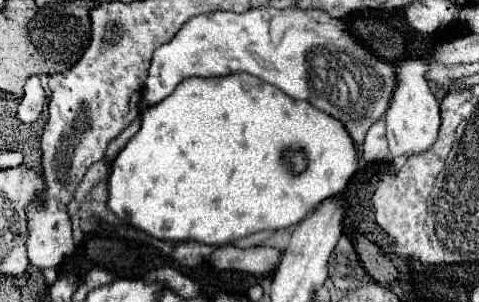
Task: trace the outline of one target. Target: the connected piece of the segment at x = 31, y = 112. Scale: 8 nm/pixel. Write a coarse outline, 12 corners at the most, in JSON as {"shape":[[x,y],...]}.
{"shape":[[39,77],[25,83],[19,119],[33,123],[41,115],[45,91]]}

